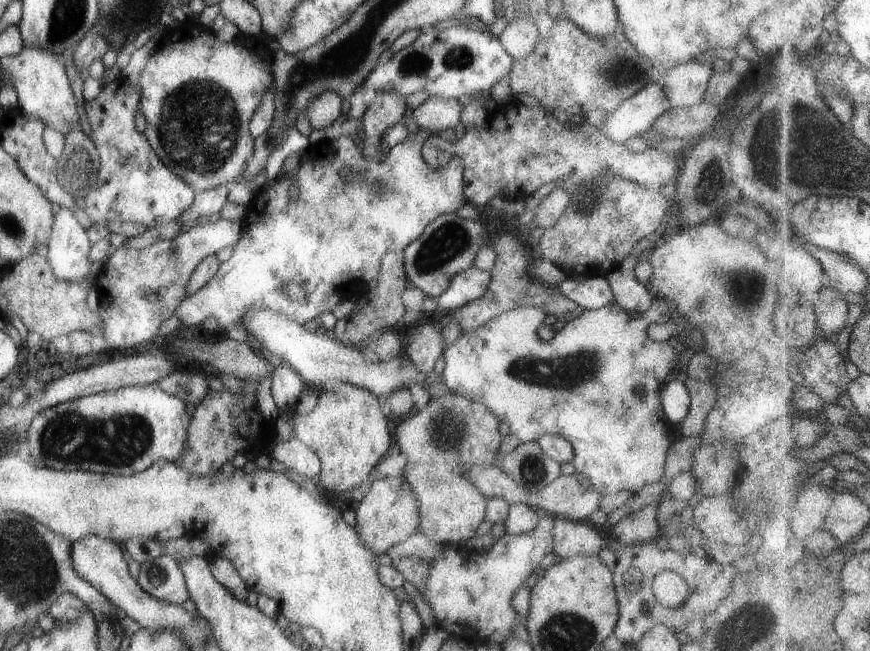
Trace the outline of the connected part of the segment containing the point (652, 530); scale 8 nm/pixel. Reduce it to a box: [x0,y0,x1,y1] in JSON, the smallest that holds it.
[612,503,659,545]

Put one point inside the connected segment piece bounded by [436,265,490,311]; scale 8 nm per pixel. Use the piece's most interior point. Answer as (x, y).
(465, 286)

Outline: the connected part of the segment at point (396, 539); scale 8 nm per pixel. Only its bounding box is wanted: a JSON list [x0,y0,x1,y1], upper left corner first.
[354,477,419,556]

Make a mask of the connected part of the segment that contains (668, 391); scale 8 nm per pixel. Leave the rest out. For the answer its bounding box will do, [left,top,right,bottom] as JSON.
[658,378,689,426]

